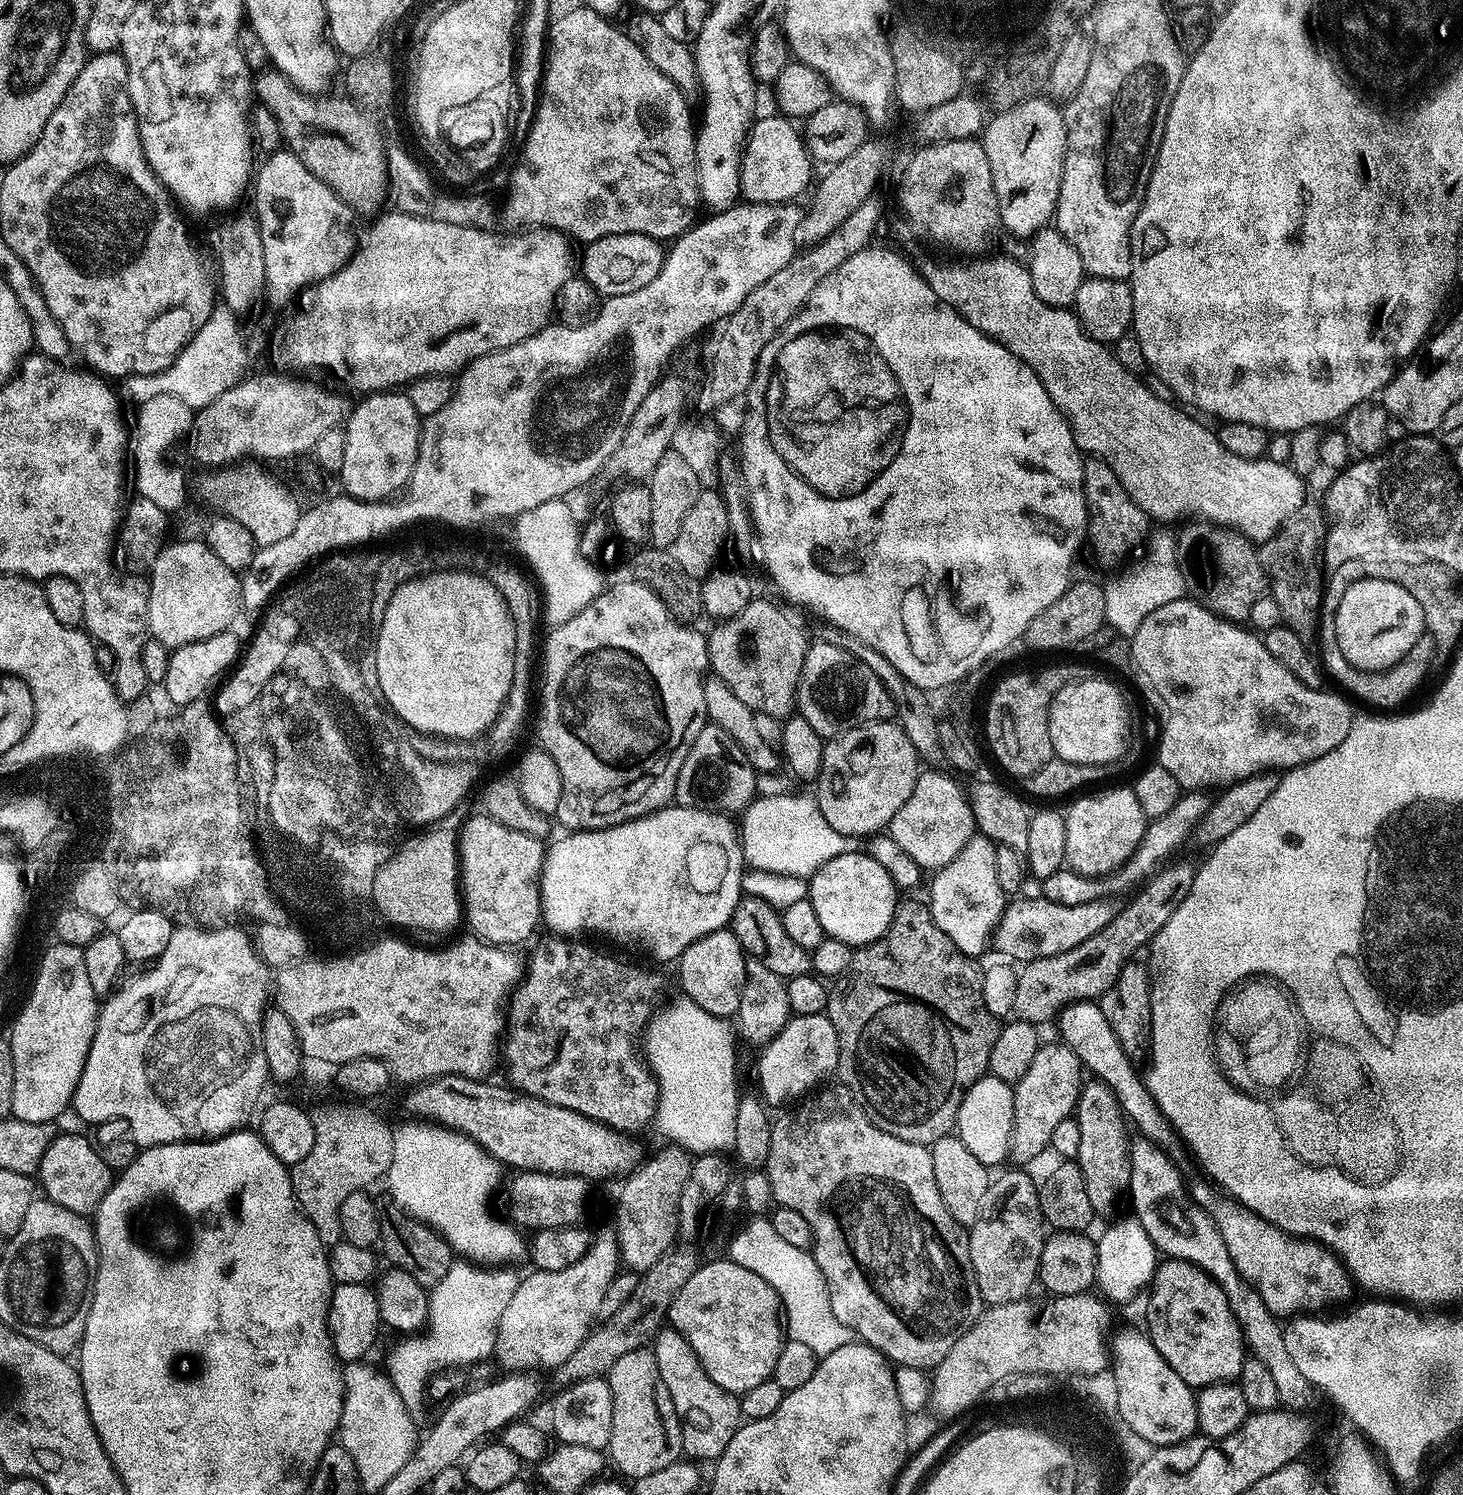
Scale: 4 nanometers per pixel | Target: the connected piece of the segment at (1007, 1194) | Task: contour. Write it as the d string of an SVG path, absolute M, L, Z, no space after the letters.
M1004 1172L993 1179L980 1203L978 1218L970 1225L970 1262L985 1305L1025 1299L1038 1280L1042 1246L1046 1239L1040 1189L1024 1172Z

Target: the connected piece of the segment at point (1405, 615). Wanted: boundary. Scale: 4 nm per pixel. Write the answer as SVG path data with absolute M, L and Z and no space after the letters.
M1382 578L1354 581L1338 602L1334 623L1342 655L1352 666L1372 673L1385 673L1386 668L1394 667L1426 636L1426 614L1422 606L1398 582Z

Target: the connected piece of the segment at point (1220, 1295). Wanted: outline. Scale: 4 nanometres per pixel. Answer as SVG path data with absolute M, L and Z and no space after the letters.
M1171 1258L1163 1262L1155 1265L1150 1285L1148 1339L1166 1358L1170 1370L1193 1390L1235 1381L1244 1368L1246 1345L1222 1286L1190 1262Z

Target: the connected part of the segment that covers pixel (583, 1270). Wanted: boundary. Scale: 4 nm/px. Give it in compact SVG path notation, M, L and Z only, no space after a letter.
M608 1224L593 1233L591 1246L574 1266L549 1272L532 1270L528 1277L525 1275L500 1319L495 1359L500 1359L508 1370L554 1370L566 1362L593 1330L606 1286L610 1286L621 1268L616 1230Z

